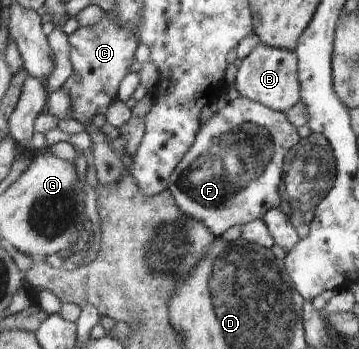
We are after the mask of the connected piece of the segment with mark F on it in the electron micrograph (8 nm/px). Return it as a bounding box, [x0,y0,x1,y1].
[169,96,301,236]

